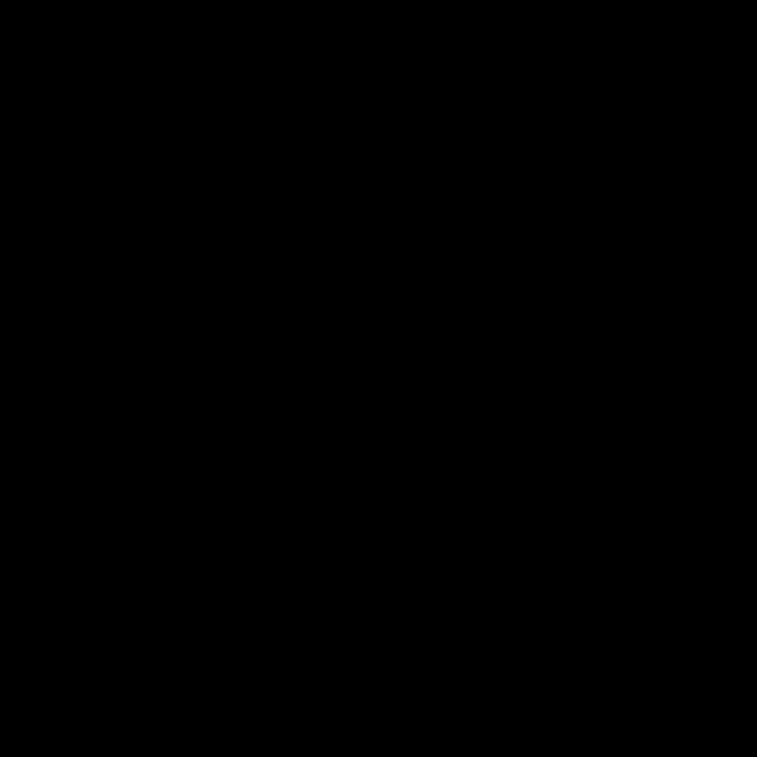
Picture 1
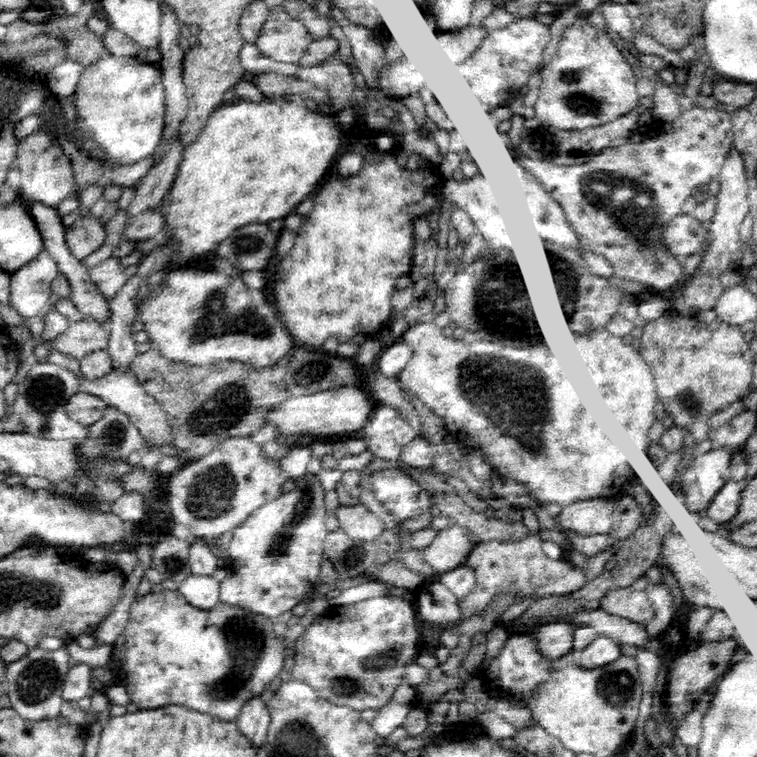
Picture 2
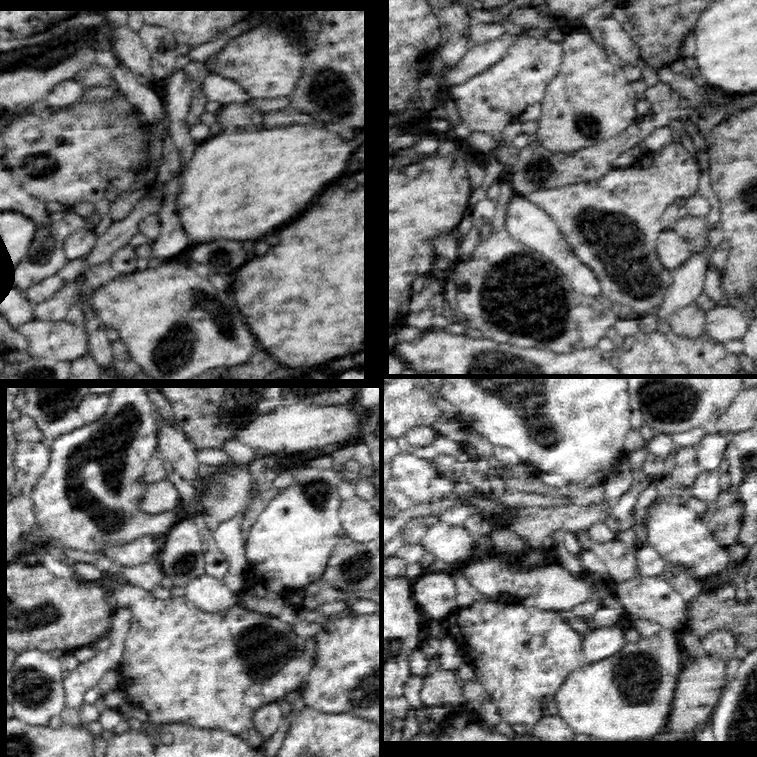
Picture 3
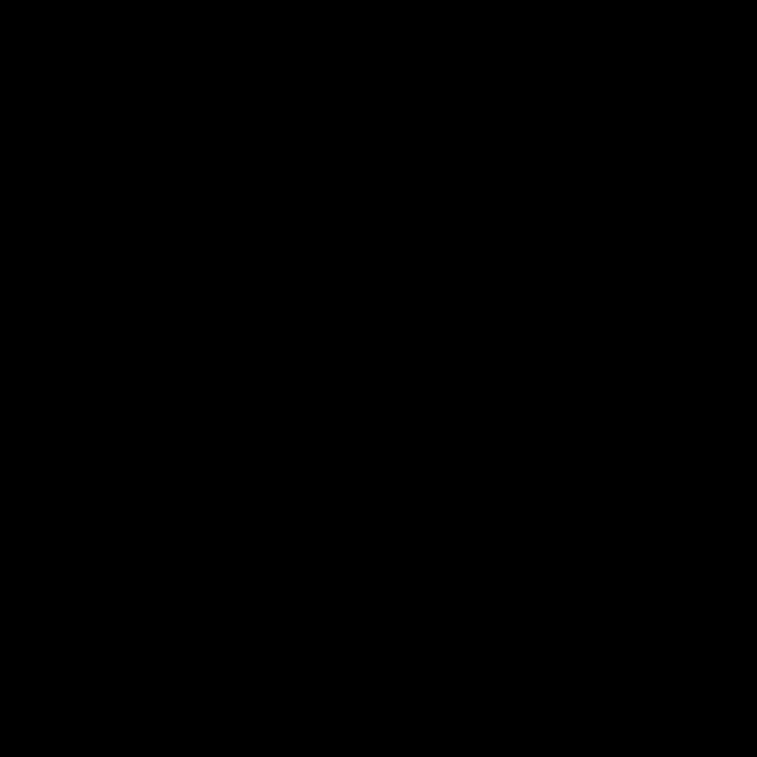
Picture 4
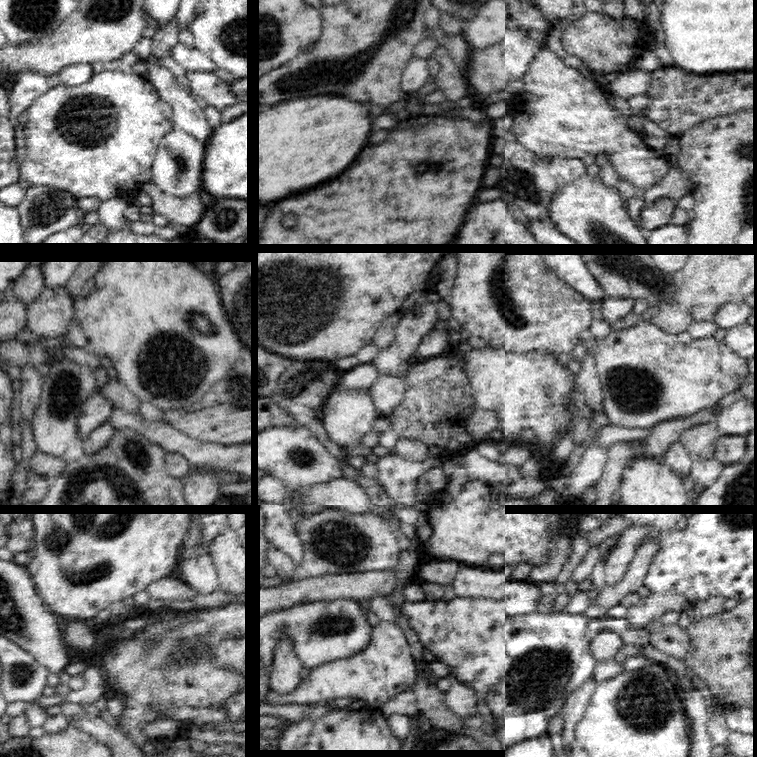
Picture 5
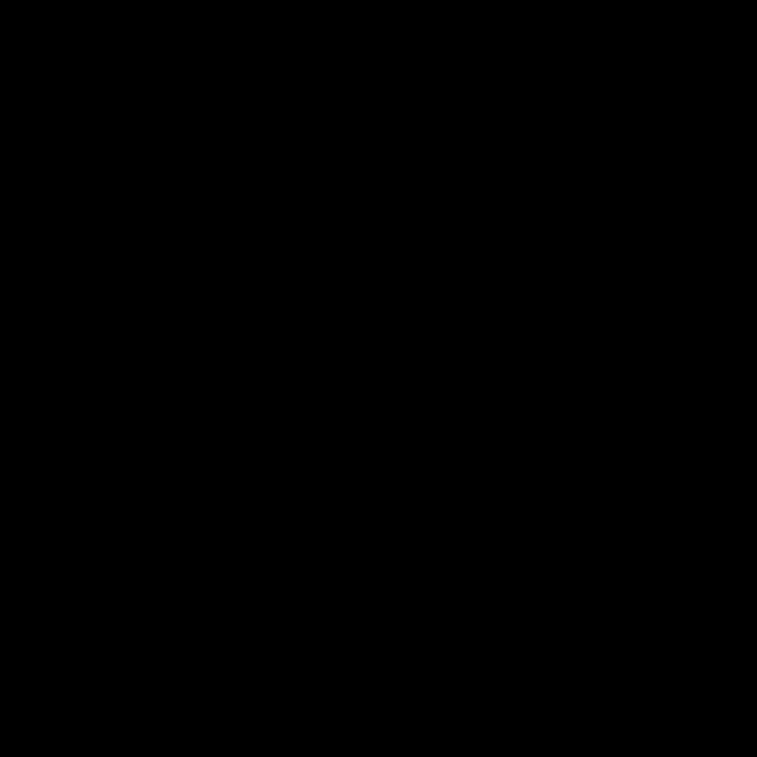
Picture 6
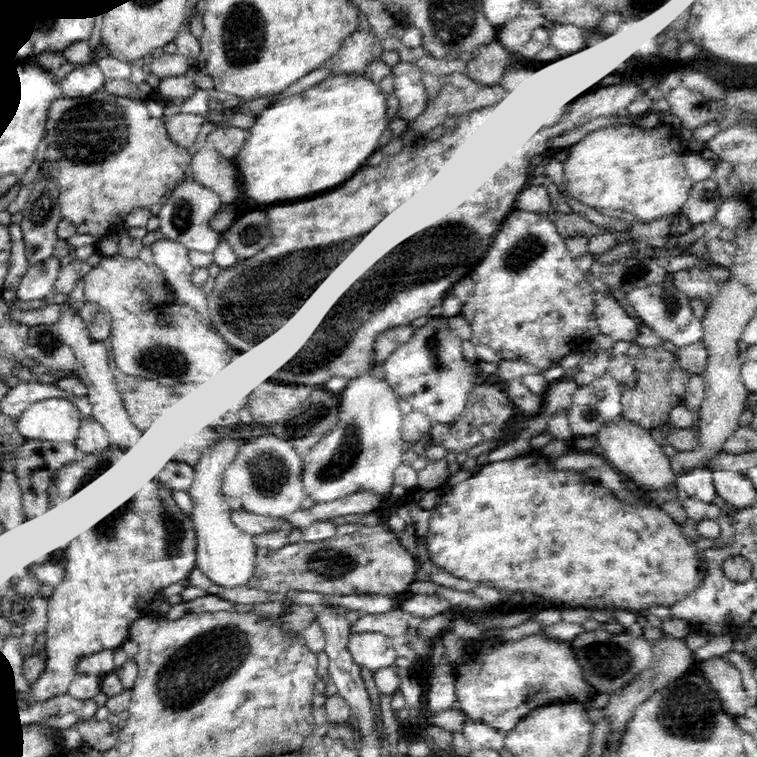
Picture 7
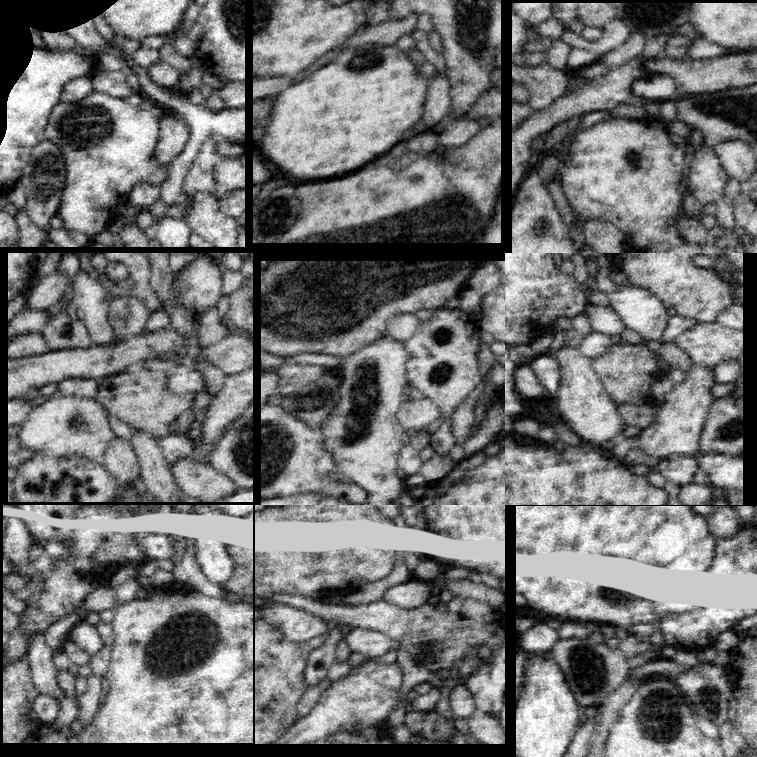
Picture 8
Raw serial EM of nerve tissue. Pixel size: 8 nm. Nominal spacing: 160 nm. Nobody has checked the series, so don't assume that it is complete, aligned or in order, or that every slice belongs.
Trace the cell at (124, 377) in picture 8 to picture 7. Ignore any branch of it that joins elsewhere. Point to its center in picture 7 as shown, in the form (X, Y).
(154, 409)

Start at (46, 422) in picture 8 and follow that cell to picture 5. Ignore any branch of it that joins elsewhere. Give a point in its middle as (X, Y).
(99, 409)

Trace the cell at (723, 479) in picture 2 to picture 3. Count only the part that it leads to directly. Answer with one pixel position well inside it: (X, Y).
(710, 452)

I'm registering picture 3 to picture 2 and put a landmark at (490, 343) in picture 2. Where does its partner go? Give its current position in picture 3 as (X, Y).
(497, 336)

